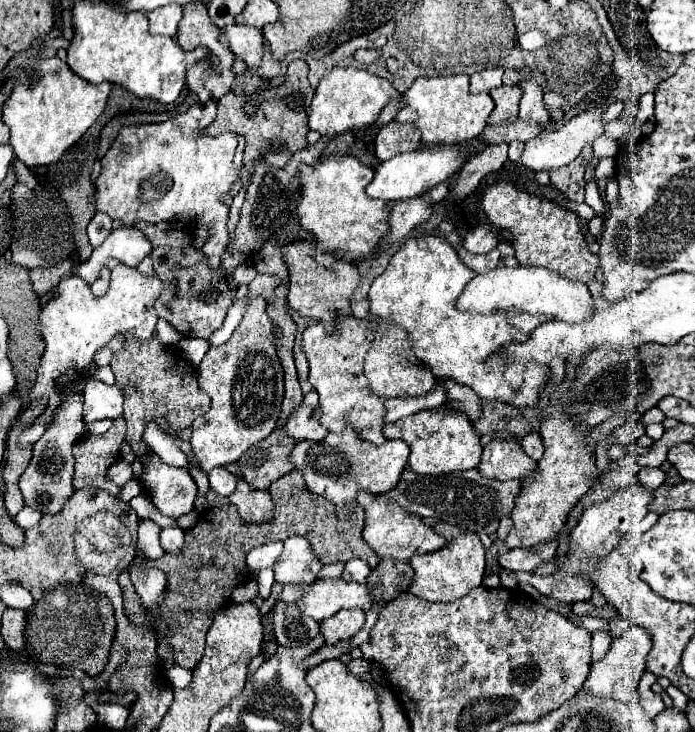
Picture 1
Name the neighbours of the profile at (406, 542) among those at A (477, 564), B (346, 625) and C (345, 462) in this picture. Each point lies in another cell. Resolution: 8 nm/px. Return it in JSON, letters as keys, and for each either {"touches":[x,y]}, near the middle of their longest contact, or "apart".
{"A":{"touches":[432,551]},"B":"apart","C":{"touches":[366,491]}}

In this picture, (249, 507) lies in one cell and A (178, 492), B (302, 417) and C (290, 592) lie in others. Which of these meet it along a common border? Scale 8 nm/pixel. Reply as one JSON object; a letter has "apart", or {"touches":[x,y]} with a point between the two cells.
{"A":"apart","B":"apart","C":"apart"}

